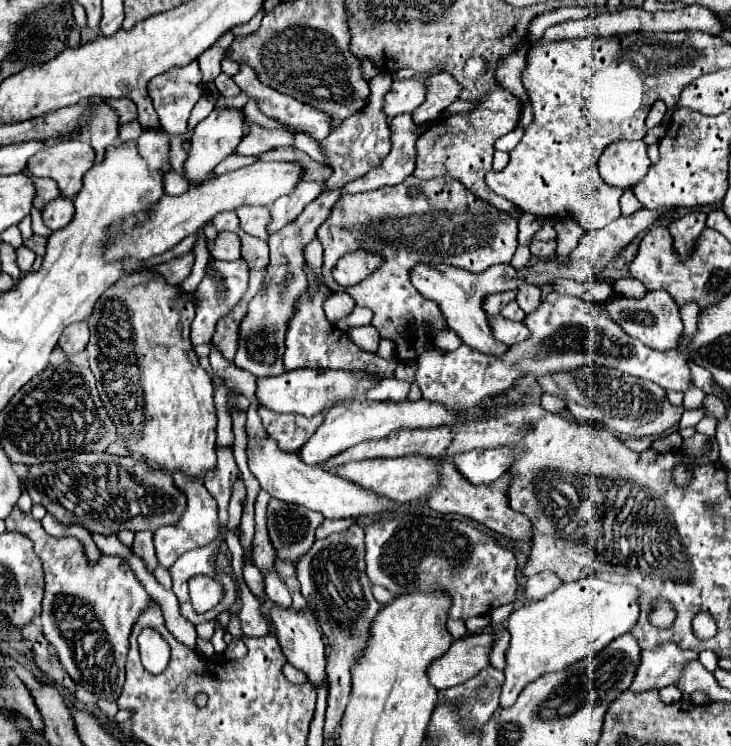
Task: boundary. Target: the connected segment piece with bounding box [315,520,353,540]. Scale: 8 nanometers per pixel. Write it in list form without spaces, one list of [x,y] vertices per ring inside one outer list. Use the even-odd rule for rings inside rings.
[[[325,520],[317,532],[315,532],[315,538],[321,540],[321,538],[327,538],[329,534],[335,534],[335,532],[343,532],[347,530],[349,526],[353,526],[353,520]]]

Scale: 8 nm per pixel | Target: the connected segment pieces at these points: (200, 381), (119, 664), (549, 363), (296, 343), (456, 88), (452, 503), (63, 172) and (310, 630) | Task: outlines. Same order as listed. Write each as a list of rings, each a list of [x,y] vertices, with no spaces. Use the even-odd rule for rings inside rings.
[[[153,268],[123,276],[103,292],[89,316],[91,340],[87,344],[87,354],[97,390],[107,414],[117,426],[119,440],[147,462],[157,462],[169,472],[183,470],[193,478],[201,478],[205,470],[215,466],[217,414],[213,404],[213,380],[201,368],[189,338],[196,311],[194,299],[191,292],[187,294],[179,284],[169,284],[165,276]]]
[[[17,506],[5,518],[5,526],[7,530],[27,536],[43,562],[43,634],[57,650],[67,674],[93,696],[115,702],[125,682],[125,658],[129,652],[131,628],[137,618],[153,606],[151,596],[121,558],[101,556],[95,566],[89,566],[81,542],[75,542],[75,538],[49,538],[41,524],[29,514],[19,512]]]
[[[551,292],[535,312],[525,316],[523,324],[529,328],[529,336],[523,342],[509,346],[501,356],[473,350],[467,344],[461,344],[457,350],[425,350],[417,358],[415,384],[421,388],[425,398],[465,408],[479,404],[491,394],[509,390],[525,374],[539,380],[547,374],[571,374],[581,366],[591,364],[617,368],[625,374],[655,382],[665,390],[685,392],[691,386],[687,360],[679,350],[659,352],[631,338],[607,314],[603,304]]]
[[[307,262],[303,266],[309,282],[309,290],[295,302],[293,316],[289,318],[287,324],[287,336],[285,336],[285,370],[295,370],[295,368],[323,368],[323,370],[369,370],[371,374],[379,374],[383,378],[391,378],[393,370],[397,368],[397,360],[383,360],[377,354],[369,354],[355,346],[351,338],[335,328],[323,312],[325,300],[331,296],[331,290],[317,280],[317,276],[309,270]]]
[[[445,70],[431,74],[425,82],[429,82],[431,88],[425,94],[425,102],[412,113],[412,119],[417,124],[425,124],[427,120],[433,120],[451,102],[455,102],[461,92],[461,86],[457,84],[457,80]]]
[[[443,460],[443,482],[437,490],[433,490],[427,504],[429,504],[429,508],[433,508],[441,514],[447,514],[447,512],[459,514],[459,516],[471,518],[471,520],[487,526],[489,530],[493,530],[497,534],[507,536],[507,538],[531,542],[533,540],[533,524],[531,524],[531,520],[527,520],[525,514],[511,510],[509,496],[507,496],[509,484],[511,484],[509,474],[503,474],[501,478],[497,478],[491,484],[473,484],[463,474],[459,474],[457,468],[449,460]]]
[[[83,127],[69,142],[59,142],[53,150],[29,158],[27,172],[55,180],[65,198],[75,198],[83,186],[83,176],[93,164],[95,152],[91,148],[89,131]]]
[[[271,608],[271,622],[273,622],[273,630],[277,632],[281,650],[287,658],[289,664],[293,664],[297,670],[305,672],[309,684],[313,684],[315,688],[319,688],[325,682],[325,644],[323,644],[323,634],[317,628],[317,620],[315,614],[311,612],[311,608],[303,610],[303,612],[295,612],[293,608],[283,610],[283,608]]]

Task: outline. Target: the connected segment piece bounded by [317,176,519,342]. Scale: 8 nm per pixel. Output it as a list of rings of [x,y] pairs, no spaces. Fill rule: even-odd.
[[[407,176],[401,184],[395,186],[383,186],[379,190],[363,192],[363,194],[347,194],[345,198],[339,198],[337,204],[333,206],[329,218],[319,226],[317,238],[323,244],[323,278],[325,284],[333,292],[347,292],[357,306],[367,306],[373,310],[373,326],[379,330],[381,338],[397,340],[397,332],[403,332],[405,326],[409,326],[413,320],[425,328],[427,334],[433,334],[439,328],[447,328],[445,320],[441,318],[441,310],[437,308],[435,302],[425,300],[409,282],[409,270],[417,262],[443,262],[443,264],[453,264],[459,268],[465,268],[469,272],[483,272],[493,264],[509,264],[519,240],[517,240],[517,226],[519,222],[509,216],[507,212],[499,212],[491,204],[475,198],[461,182],[455,178],[431,178],[431,180],[421,180],[417,176]],[[349,250],[373,250],[385,256],[385,262],[381,268],[377,268],[373,274],[369,274],[363,282],[355,286],[339,286],[333,280],[331,270],[335,268],[337,260],[349,252]]]

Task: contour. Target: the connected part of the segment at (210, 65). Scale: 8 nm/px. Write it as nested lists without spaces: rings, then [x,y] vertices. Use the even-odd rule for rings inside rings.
[[[225,34],[219,38],[219,42],[209,48],[205,54],[201,54],[197,60],[199,60],[199,66],[201,66],[201,72],[203,72],[203,82],[209,82],[209,80],[215,80],[219,74],[221,74],[221,60],[225,56],[225,50],[229,50],[233,42],[233,34]]]

